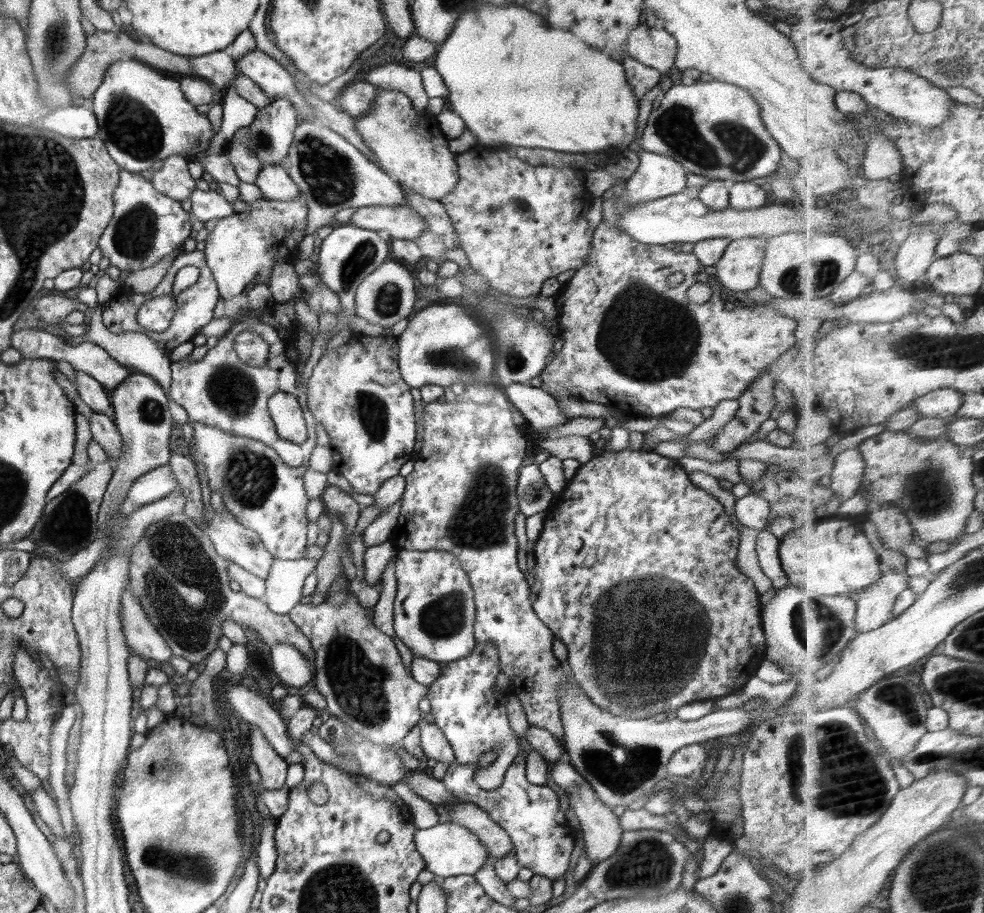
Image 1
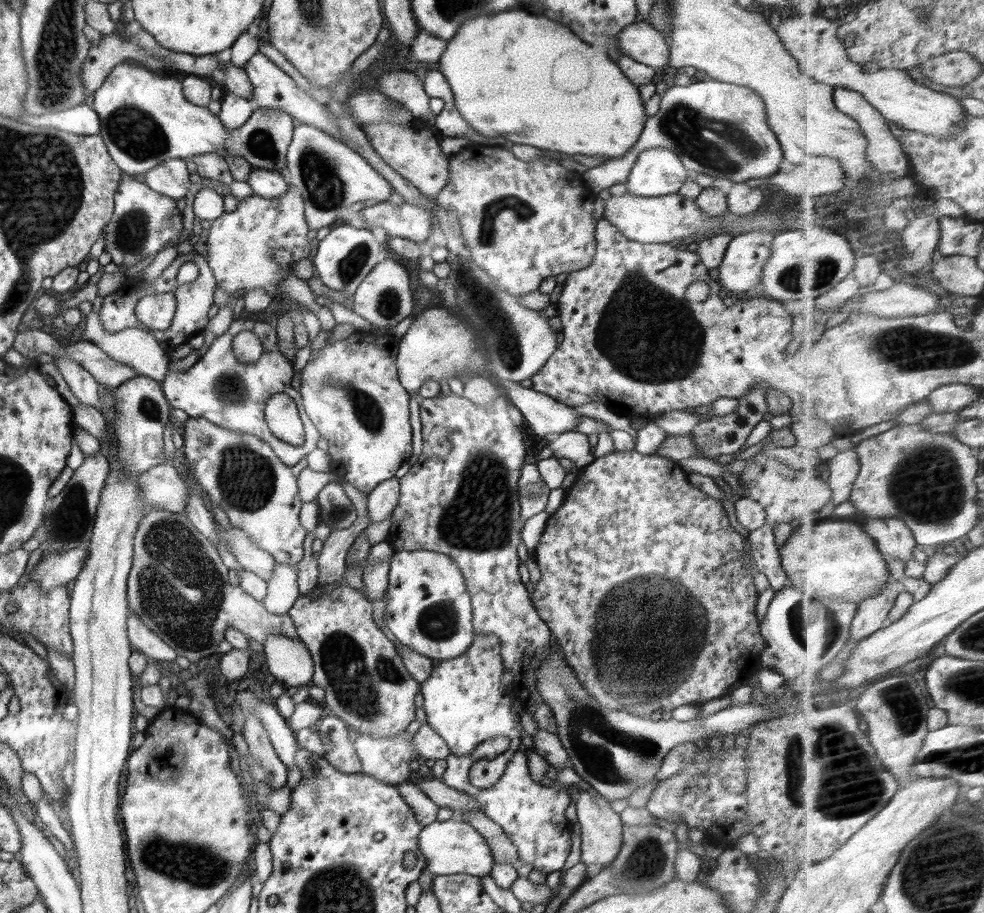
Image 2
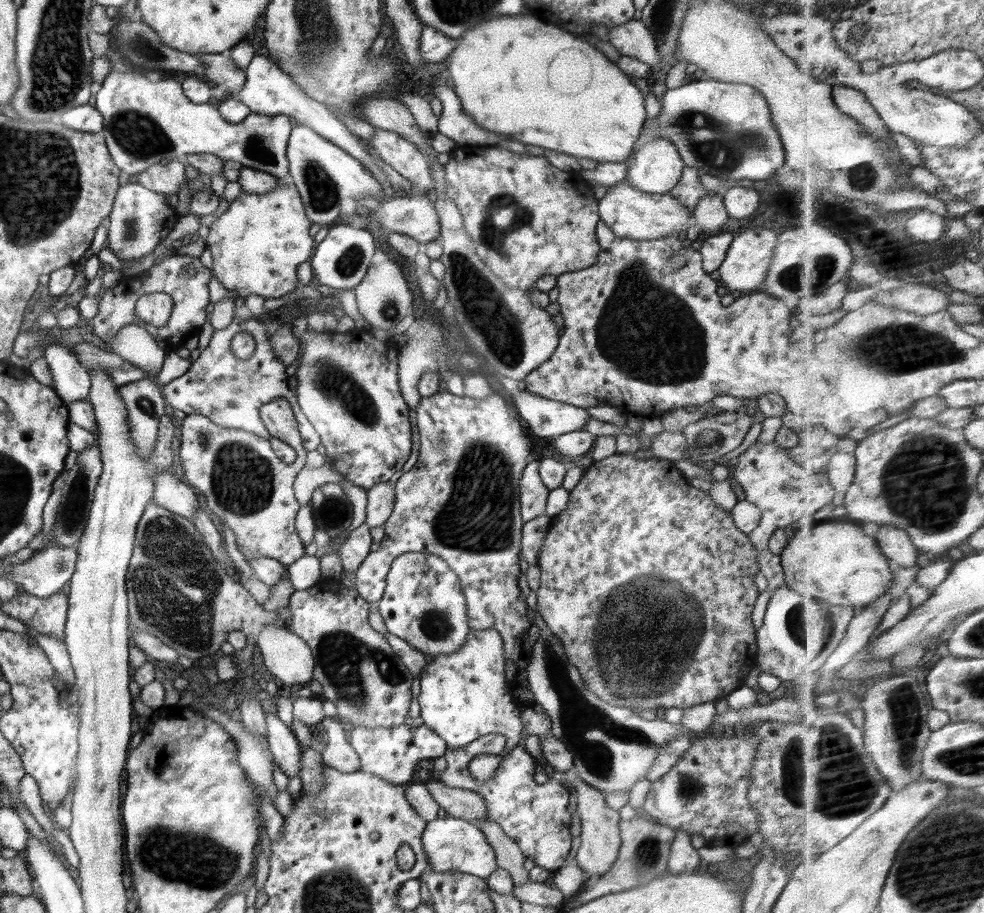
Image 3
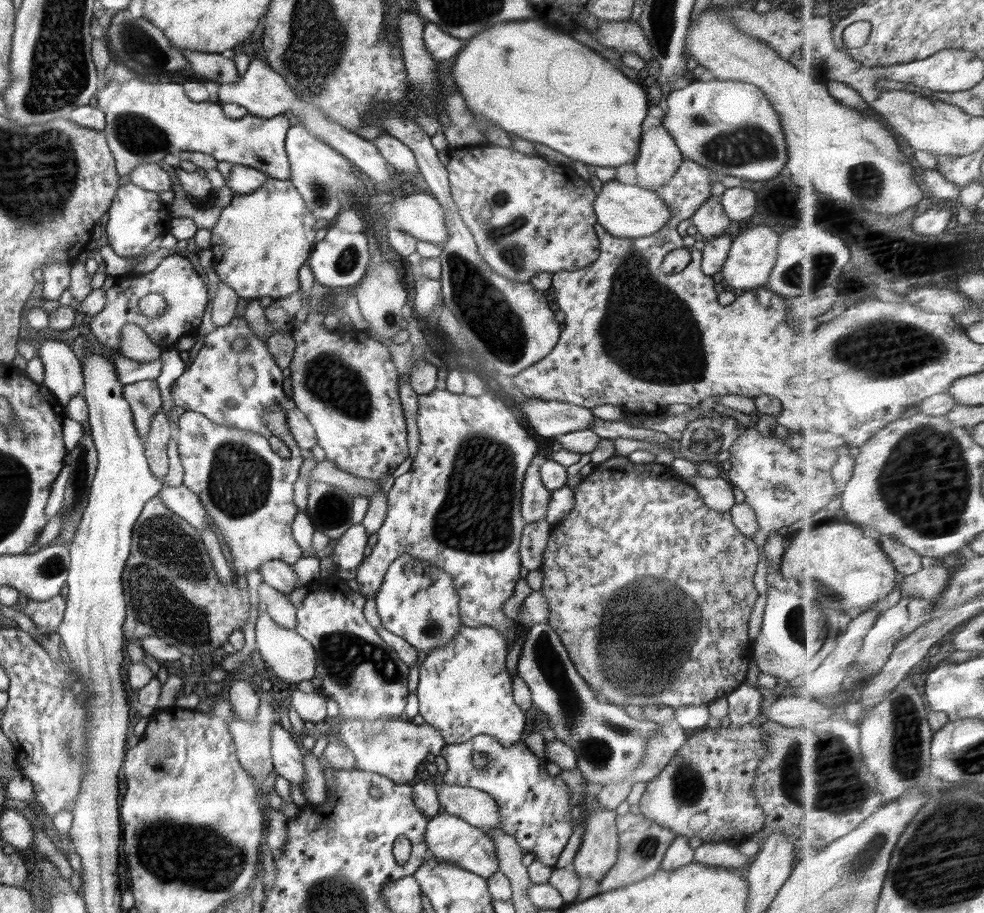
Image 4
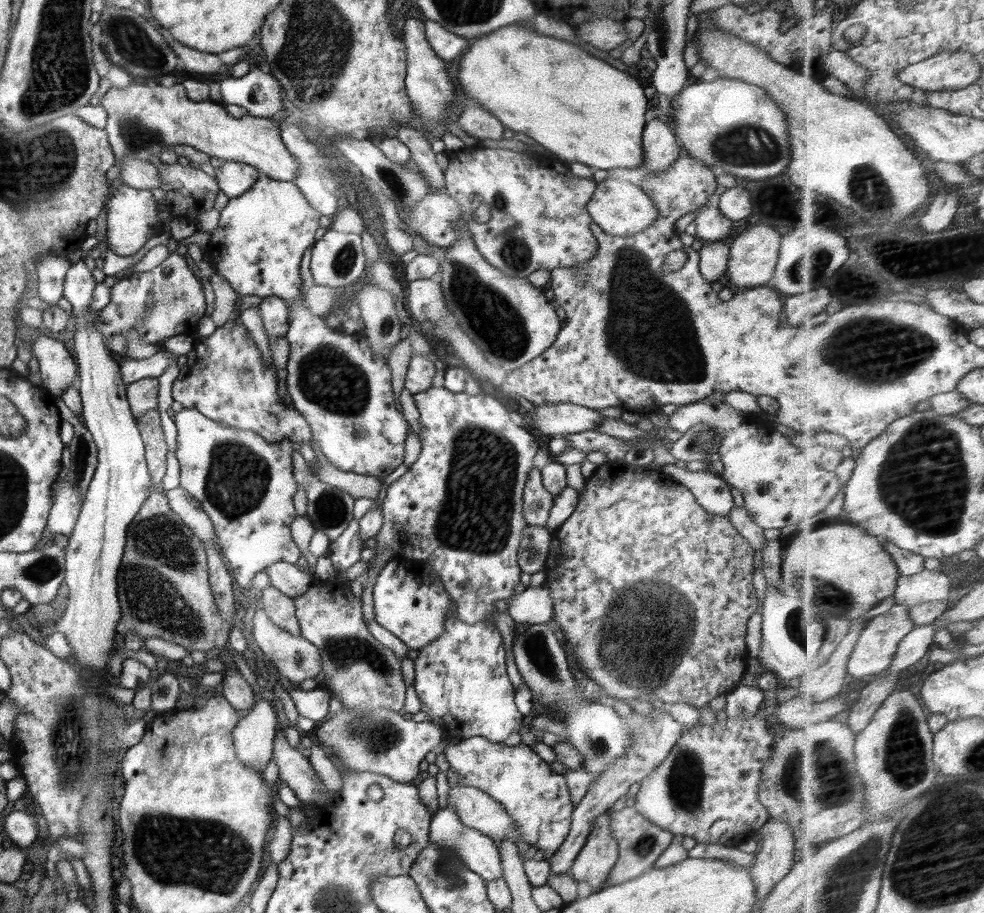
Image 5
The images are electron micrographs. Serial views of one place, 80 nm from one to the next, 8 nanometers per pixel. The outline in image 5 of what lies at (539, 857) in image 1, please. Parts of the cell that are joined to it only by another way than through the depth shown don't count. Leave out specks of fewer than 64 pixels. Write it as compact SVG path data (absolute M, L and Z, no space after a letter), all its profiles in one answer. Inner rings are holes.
M483 736L449 743L442 753L451 770L461 774L464 785L483 790L497 800L514 821L514 836L518 843L526 847L536 846L548 861L568 836L571 814L575 809L565 776L554 773L548 762L524 745L512 748L493 743Z

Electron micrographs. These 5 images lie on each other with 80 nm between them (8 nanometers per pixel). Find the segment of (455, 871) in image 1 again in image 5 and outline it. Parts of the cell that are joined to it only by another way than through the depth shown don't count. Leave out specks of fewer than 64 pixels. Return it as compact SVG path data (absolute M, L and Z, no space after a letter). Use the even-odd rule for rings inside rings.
M447 805L433 813L429 826L429 840L440 848L453 850L470 870L479 874L485 881L502 877L500 853L494 840L482 834L480 830L462 824L452 806Z

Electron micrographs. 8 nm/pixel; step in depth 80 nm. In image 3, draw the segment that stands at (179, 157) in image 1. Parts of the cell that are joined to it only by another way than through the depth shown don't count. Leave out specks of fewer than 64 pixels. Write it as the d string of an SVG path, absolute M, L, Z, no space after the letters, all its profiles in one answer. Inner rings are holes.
M170 161L166 165L158 163L149 166L138 174L137 182L148 188L148 190L160 194L177 194L180 186L187 182L184 163Z

